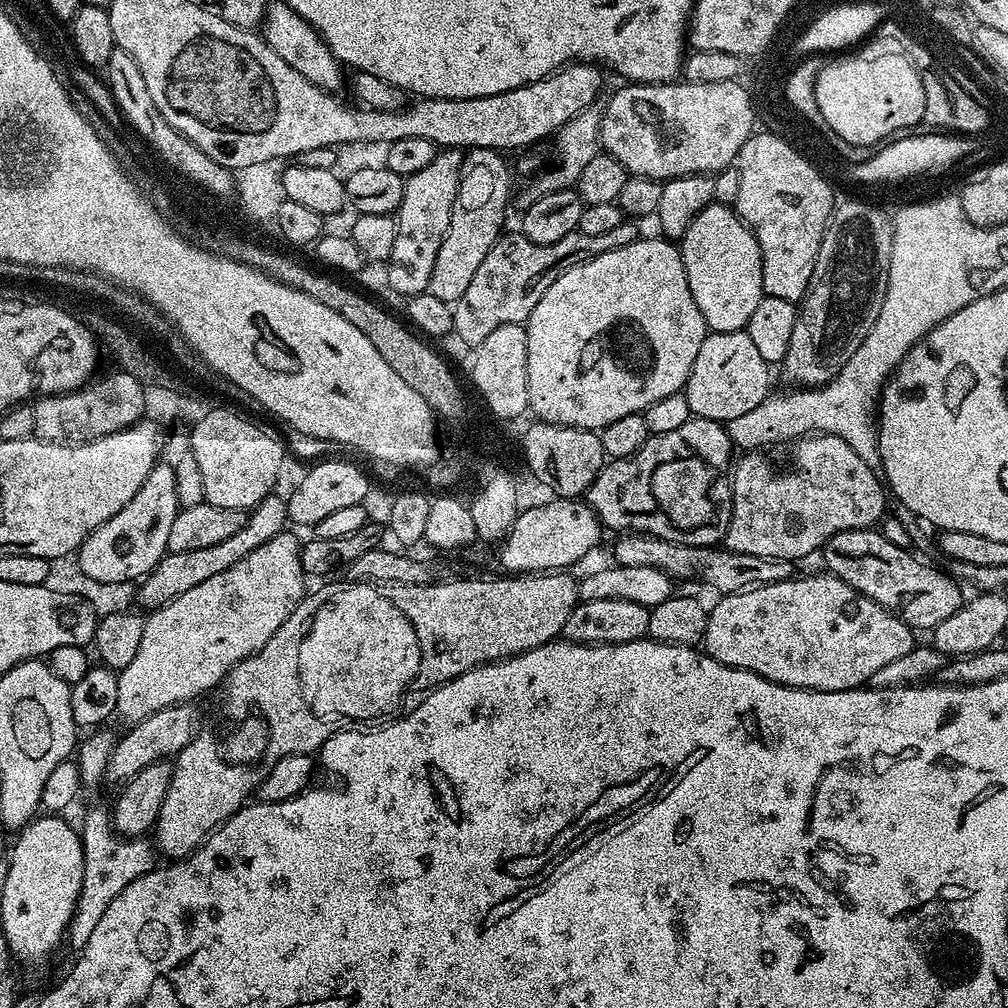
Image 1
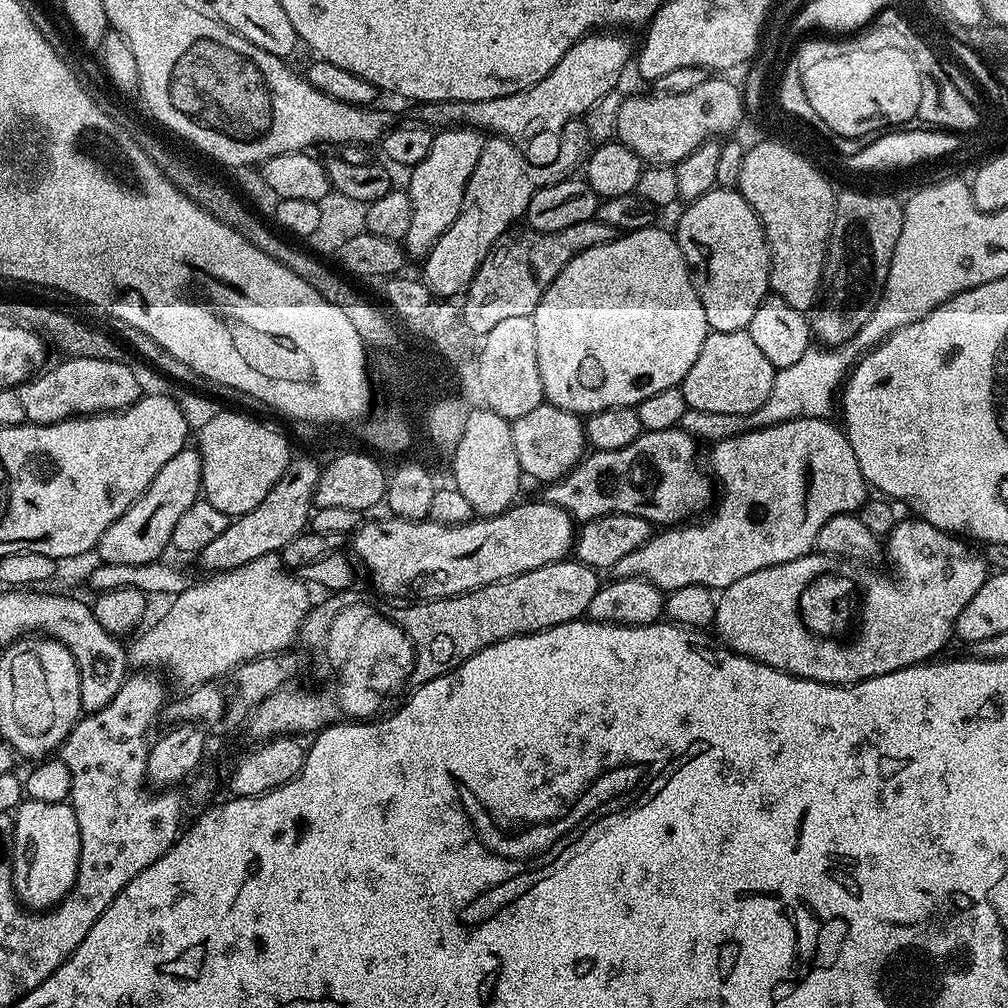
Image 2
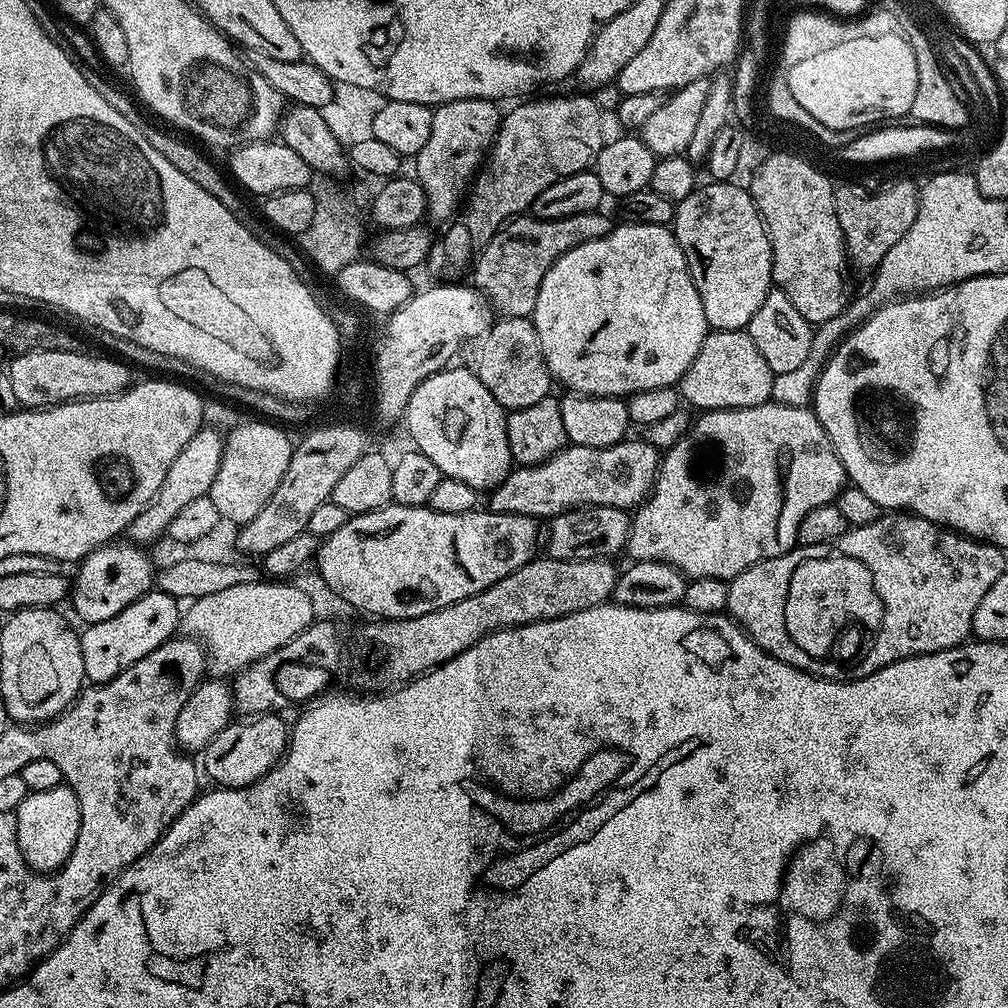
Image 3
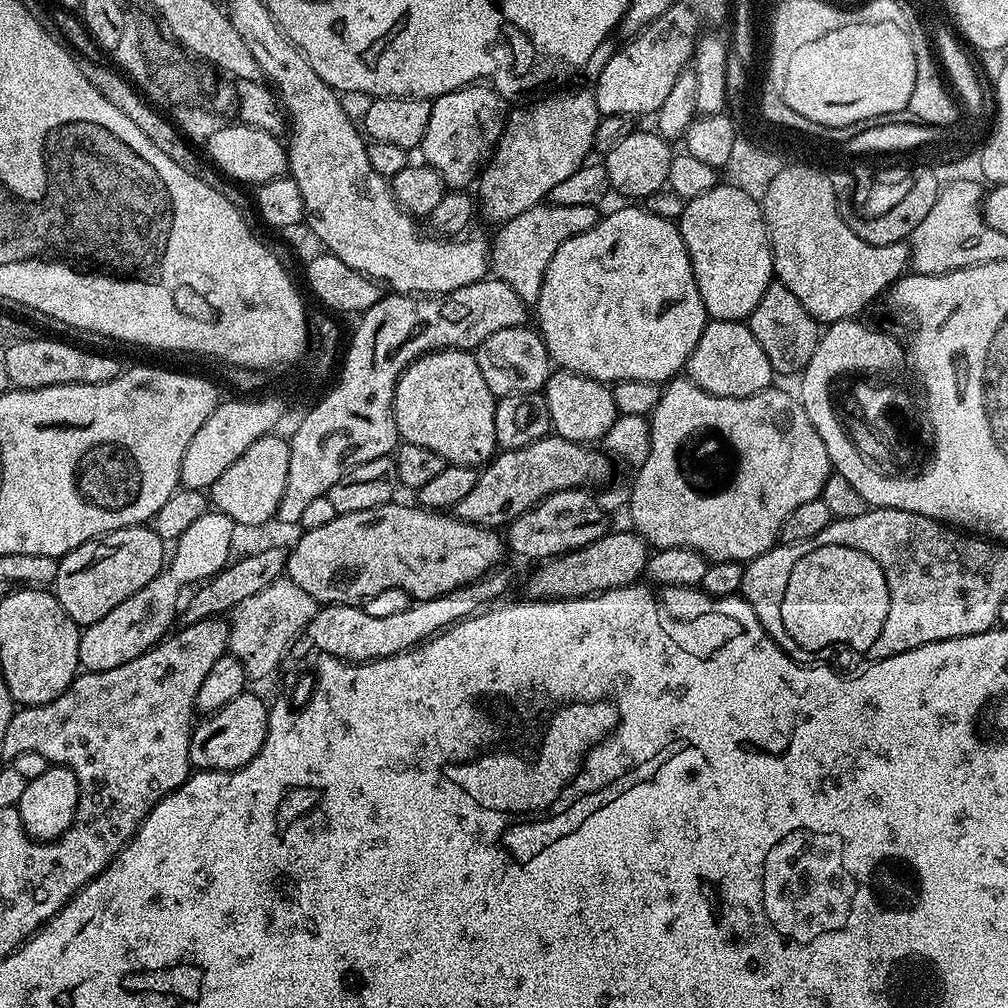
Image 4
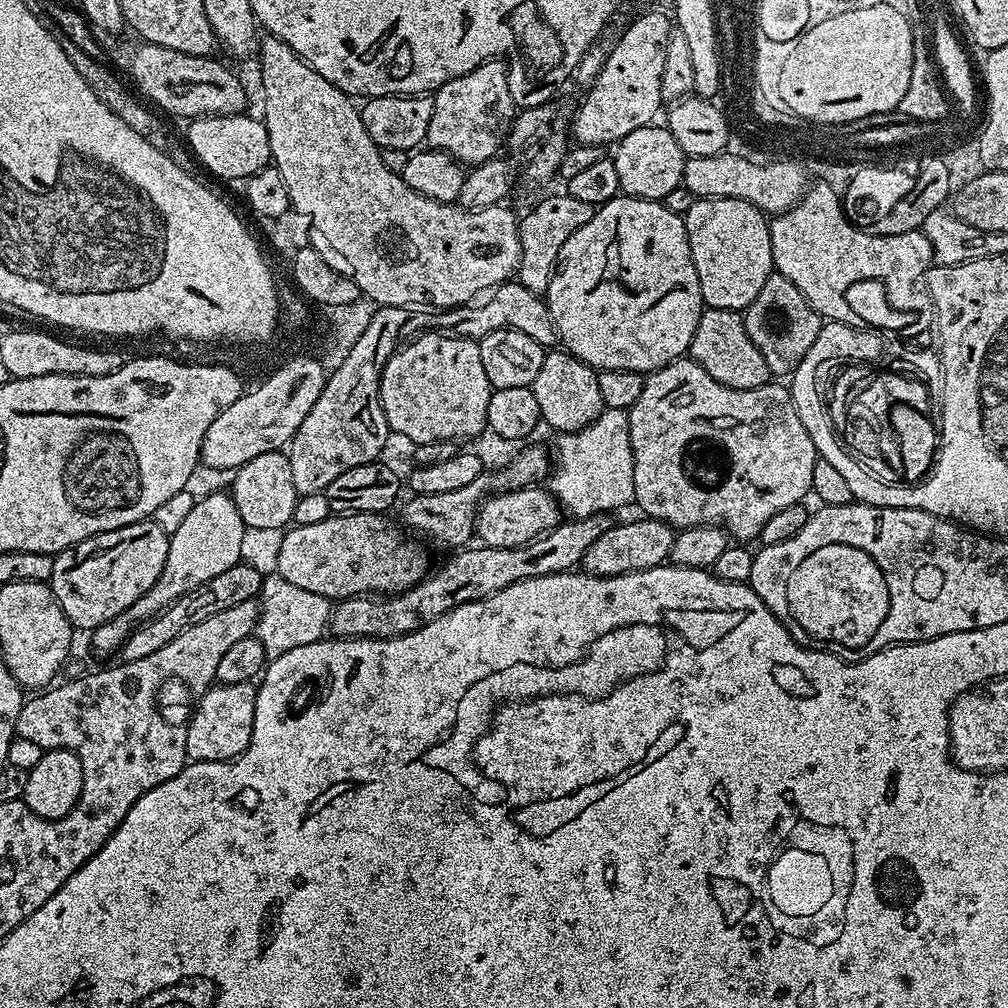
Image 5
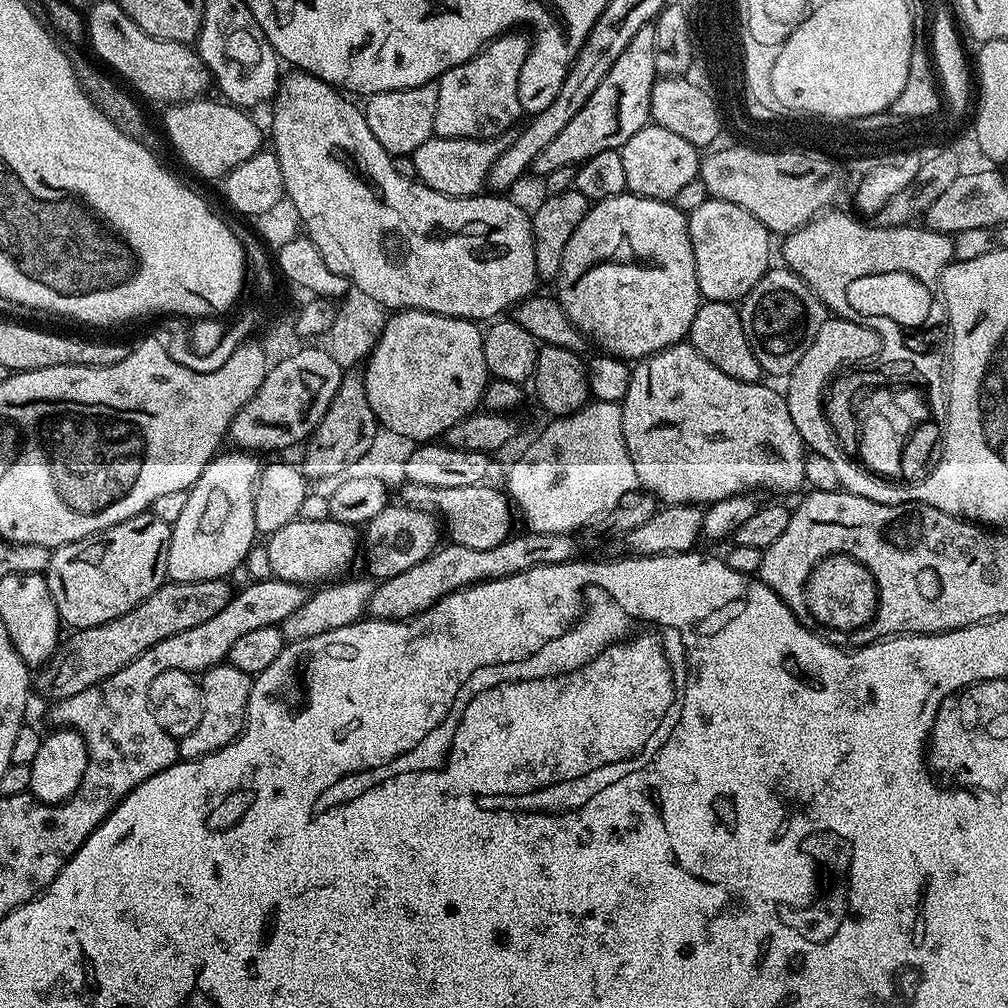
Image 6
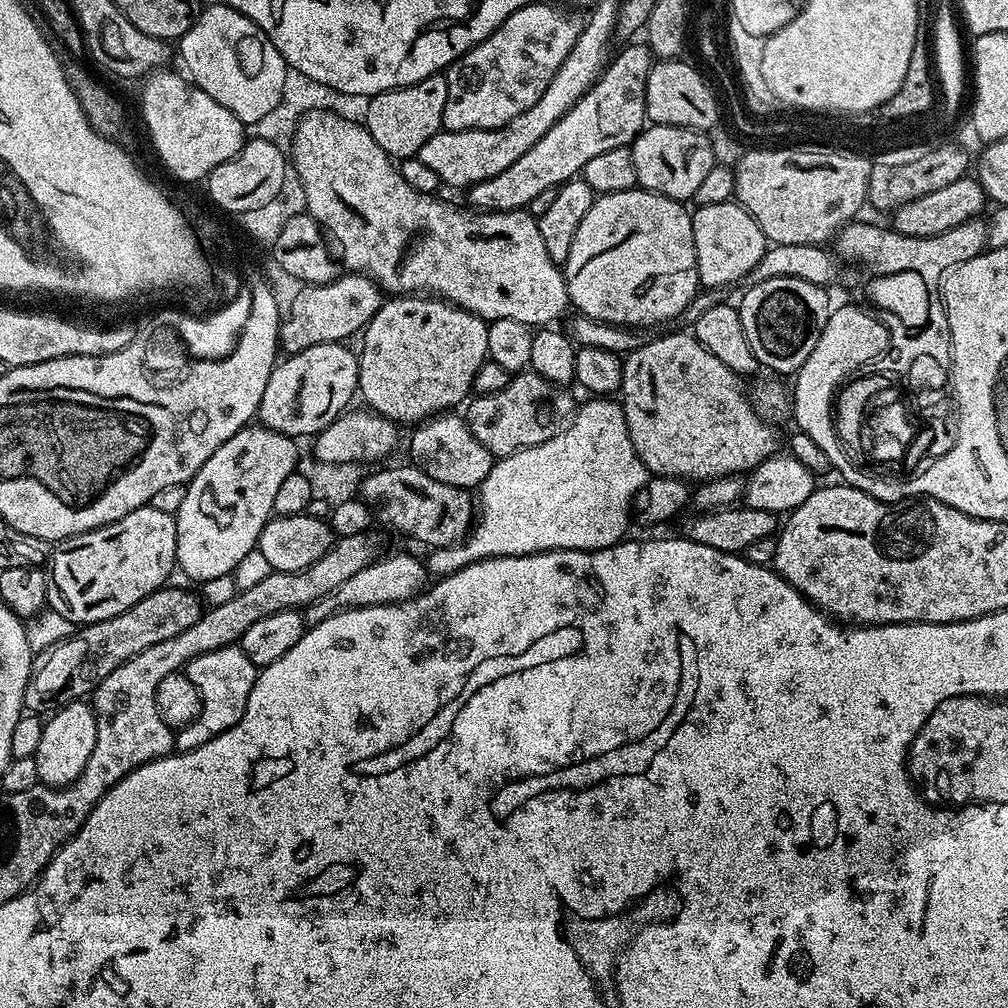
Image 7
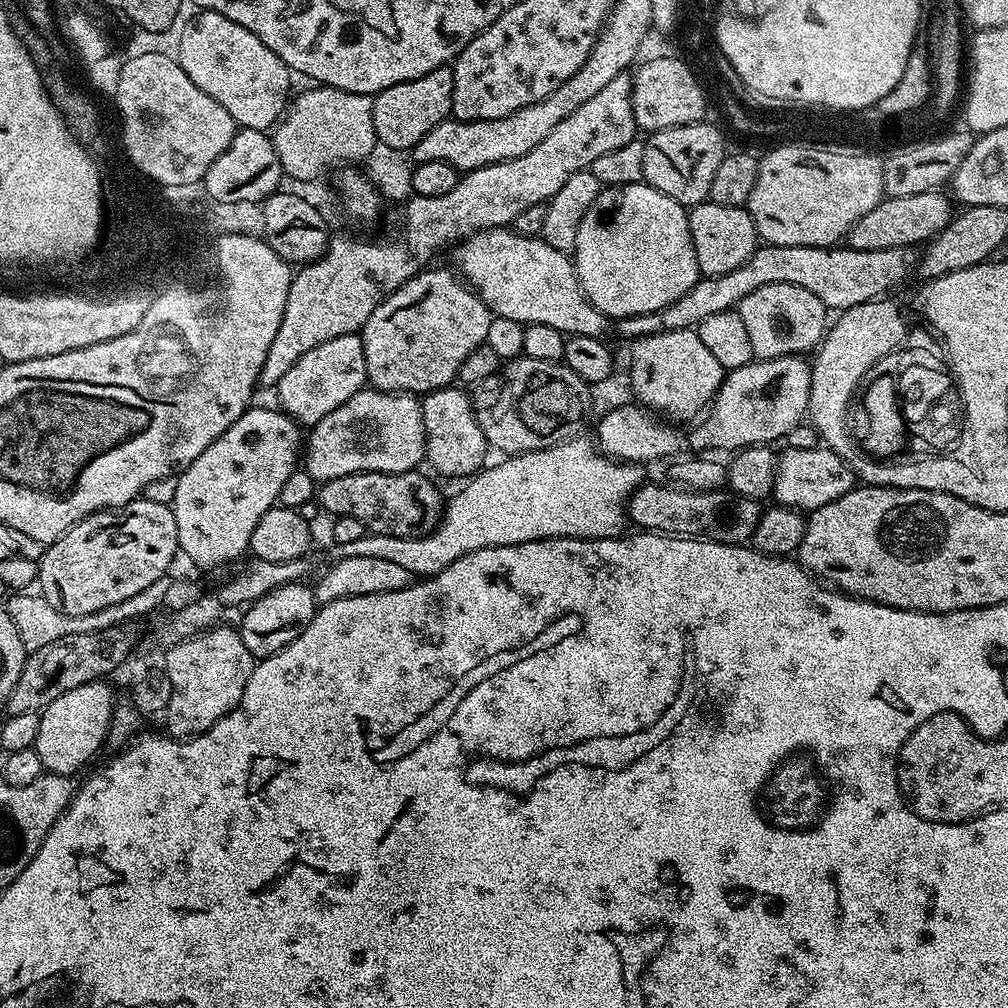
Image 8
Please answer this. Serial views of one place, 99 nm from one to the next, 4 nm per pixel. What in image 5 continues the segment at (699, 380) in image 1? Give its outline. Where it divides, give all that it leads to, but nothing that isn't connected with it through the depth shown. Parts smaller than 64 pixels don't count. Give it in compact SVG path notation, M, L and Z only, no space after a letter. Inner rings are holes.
M705 307L698 318L698 330L694 330L690 358L698 362L714 382L734 390L754 390L770 380L766 358L762 358L758 346L750 342L750 334L746 334L744 318L739 312Z

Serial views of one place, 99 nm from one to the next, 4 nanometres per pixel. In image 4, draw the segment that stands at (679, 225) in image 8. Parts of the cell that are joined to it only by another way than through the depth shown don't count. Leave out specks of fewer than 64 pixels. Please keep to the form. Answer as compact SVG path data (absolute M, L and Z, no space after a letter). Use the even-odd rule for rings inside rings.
M642 206L636 208L620 208L617 212L601 215L600 221L590 230L562 242L558 246L558 254L550 258L550 266L546 266L546 274L542 282L542 290L534 305L534 320L537 320L538 331L544 337L544 345L548 347L548 355L553 365L566 372L577 372L586 378L615 382L617 380L654 380L667 382L677 375L676 372L685 367L694 350L698 346L698 338L702 338L704 325L710 317L704 309L702 294L698 294L698 286L694 282L694 270L684 245L679 227L666 218L658 218L658 214L650 214Z

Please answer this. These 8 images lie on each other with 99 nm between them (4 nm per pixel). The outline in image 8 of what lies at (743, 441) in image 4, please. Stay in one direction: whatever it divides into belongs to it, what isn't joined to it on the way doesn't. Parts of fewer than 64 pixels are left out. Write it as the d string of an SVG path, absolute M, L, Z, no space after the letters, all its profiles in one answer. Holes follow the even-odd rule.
M690 328L643 336L631 341L630 348L632 365L628 368L628 380L637 396L633 397L643 407L672 422L695 421L711 405L726 375L718 358L702 346L702 338Z

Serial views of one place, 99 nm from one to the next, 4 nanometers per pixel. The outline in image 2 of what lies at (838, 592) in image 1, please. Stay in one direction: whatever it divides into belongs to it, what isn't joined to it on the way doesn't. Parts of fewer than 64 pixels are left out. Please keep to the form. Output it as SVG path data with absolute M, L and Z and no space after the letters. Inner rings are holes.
M897 519L894 530L886 537L886 556L888 552L892 576L884 577L880 570L870 566L868 578L858 578L862 580L860 586L866 588L866 608L860 618L856 618L856 614L840 614L840 610L832 606L832 572L838 572L836 566L840 566L840 557L821 556L813 550L802 558L754 570L754 574L746 574L746 578L738 578L738 582L723 589L716 602L715 635L721 644L746 658L823 684L857 684L859 680L931 661L940 654L935 652L942 651L948 639L953 639L958 614L962 614L966 602L988 581L990 565L961 537L943 532L925 520L911 519Z

